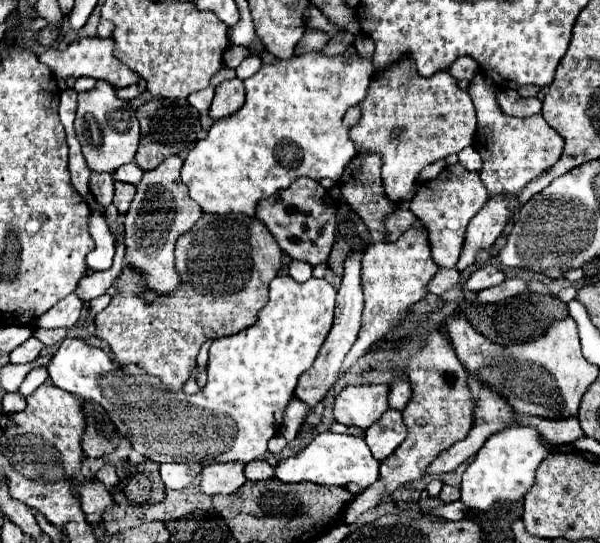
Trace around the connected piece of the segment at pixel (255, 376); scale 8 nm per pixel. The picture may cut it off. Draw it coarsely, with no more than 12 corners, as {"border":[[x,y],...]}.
{"border":[[324,279],[270,283],[194,395],[126,387],[68,337],[56,387],[156,463],[264,459],[332,327]]}

